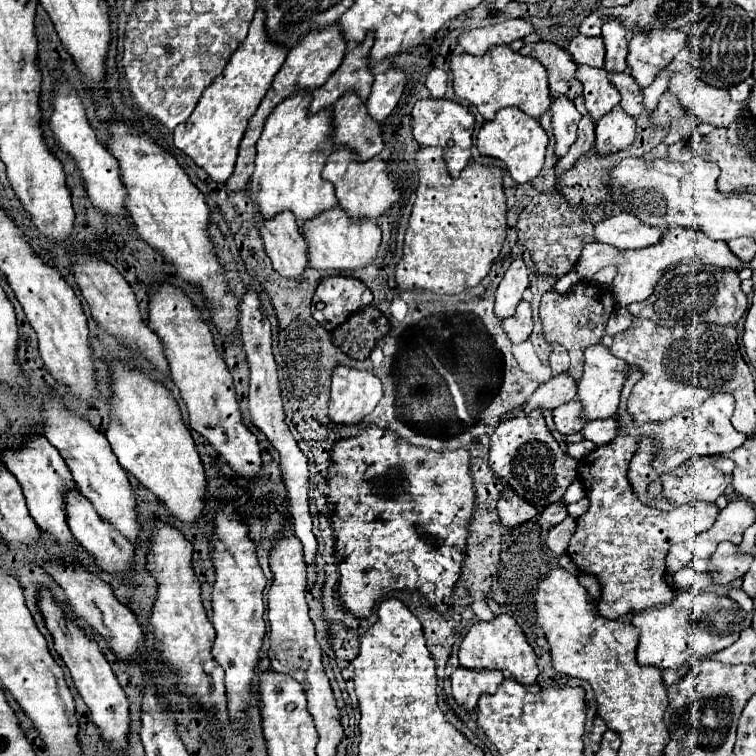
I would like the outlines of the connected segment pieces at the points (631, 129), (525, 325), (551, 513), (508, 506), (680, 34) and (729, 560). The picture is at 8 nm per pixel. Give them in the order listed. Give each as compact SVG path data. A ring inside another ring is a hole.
M623 108L607 112L595 126L595 150L599 154L609 154L627 148L637 138L635 128L635 118L625 114Z
M521 300L517 306L517 312L511 318L503 320L503 330L507 332L507 336L513 344L519 344L531 336L533 312L531 312L531 304L527 300Z
M559 500L559 502L555 502L555 504L551 504L551 506L547 506L547 508L543 510L543 514L541 514L541 518L539 518L539 524L541 524L543 528L551 528L551 526L563 522L565 518L567 518L565 502Z
M507 484L497 502L497 512L505 526L519 526L537 514L537 510L527 500L519 498Z
M649 30L633 34L629 42L627 64L641 88L649 86L655 76L687 46L683 30Z
M721 542L715 554L711 556L711 574L715 584L725 586L733 582L737 576L743 576L751 566L751 562L753 562L753 556L741 552L739 544Z

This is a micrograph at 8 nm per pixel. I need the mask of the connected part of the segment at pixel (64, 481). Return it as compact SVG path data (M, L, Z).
M33 436L27 444L23 444L21 450L7 450L3 454L7 470L17 478L17 482L23 488L29 514L33 516L35 524L51 534L59 546L65 546L69 550L79 550L81 544L75 540L75 536L69 530L67 524L67 500L65 496L77 488L71 470L65 466L65 460L61 458L59 450L55 450L45 436Z

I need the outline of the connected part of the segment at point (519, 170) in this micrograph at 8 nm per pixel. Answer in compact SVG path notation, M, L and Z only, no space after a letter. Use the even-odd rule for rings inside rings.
M501 108L497 116L483 124L483 128L477 134L477 148L483 156L493 156L505 162L507 170L511 172L513 180L519 184L525 184L533 180L545 162L545 150L547 150L547 132L541 128L541 124L535 118L529 118L525 112L517 108Z

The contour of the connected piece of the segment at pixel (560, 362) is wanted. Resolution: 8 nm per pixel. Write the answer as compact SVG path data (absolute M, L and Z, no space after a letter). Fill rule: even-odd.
M553 344L553 352L551 352L551 356L549 356L549 362L551 362L553 376L557 376L557 374L561 374L561 372L567 372L567 370L569 370L569 354L567 354L565 346Z

